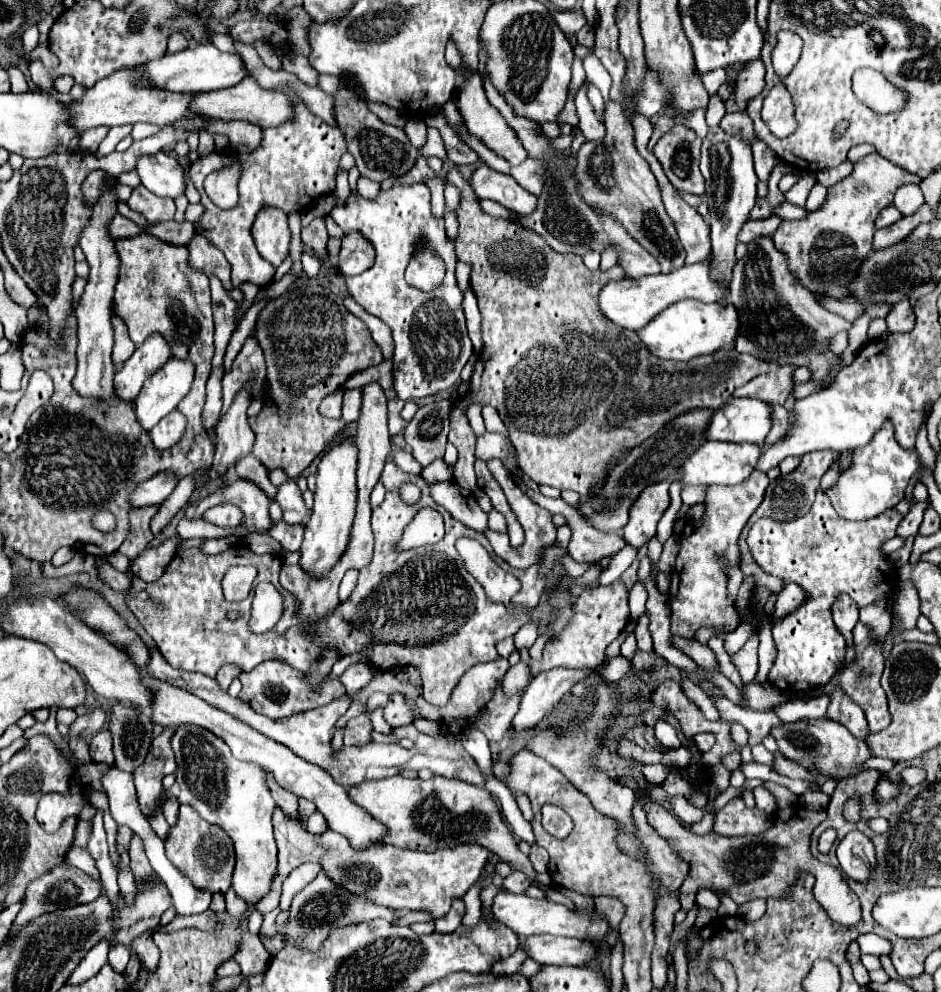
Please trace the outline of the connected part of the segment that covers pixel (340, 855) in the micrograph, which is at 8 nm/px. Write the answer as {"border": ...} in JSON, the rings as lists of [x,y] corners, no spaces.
{"border":[[[275,810],[273,814],[273,828],[279,848],[279,864],[271,890],[257,906],[257,910],[261,910],[263,914],[279,906],[281,884],[293,868],[303,862],[319,862],[323,872],[337,886],[349,890],[351,894],[359,894],[359,898],[367,898],[379,906],[397,912],[423,910],[429,912],[433,920],[437,920],[449,912],[453,896],[463,896],[469,890],[469,886],[477,880],[483,864],[491,856],[491,852],[479,844],[461,844],[457,848],[445,848],[435,852],[413,852],[401,850],[391,844],[371,844],[371,848],[359,852],[353,850],[353,846],[347,842],[347,838],[343,838],[343,834],[327,830],[321,836],[313,836],[305,832],[299,822],[285,818],[281,810]]]}

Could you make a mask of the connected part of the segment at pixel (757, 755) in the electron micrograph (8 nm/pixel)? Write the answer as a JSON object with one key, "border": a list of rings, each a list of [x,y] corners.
{"border":[[[755,746],[755,748],[753,748],[753,760],[755,760],[757,764],[773,764],[773,762],[775,762],[775,760],[773,760],[773,754],[767,752],[765,746]]]}

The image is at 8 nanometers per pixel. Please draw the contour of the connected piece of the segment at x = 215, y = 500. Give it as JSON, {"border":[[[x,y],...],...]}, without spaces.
{"border":[[[237,480],[231,486],[227,486],[225,490],[219,490],[217,494],[207,496],[201,502],[189,504],[185,510],[185,516],[189,520],[197,520],[203,516],[201,512],[205,512],[207,508],[221,504],[221,502],[231,502],[243,512],[241,526],[247,532],[265,534],[273,526],[273,522],[269,518],[269,498],[249,480]]]}

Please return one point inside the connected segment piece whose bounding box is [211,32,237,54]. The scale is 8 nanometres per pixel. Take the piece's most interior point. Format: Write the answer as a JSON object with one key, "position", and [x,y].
{"position":[224,43]}

